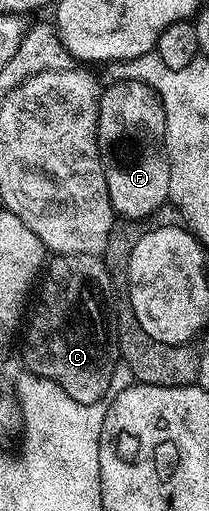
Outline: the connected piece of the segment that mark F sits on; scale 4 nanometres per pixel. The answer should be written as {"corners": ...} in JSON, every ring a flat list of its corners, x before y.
{"corners":[[118,79,101,90,98,98,98,154,102,160,108,195,119,218,141,222,170,201,170,163,166,155,166,116,156,90,144,81]]}

